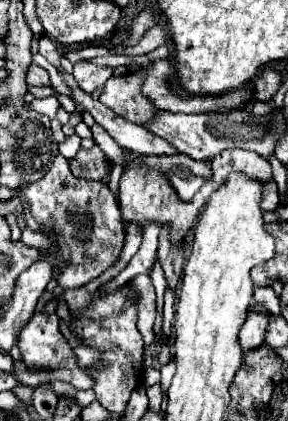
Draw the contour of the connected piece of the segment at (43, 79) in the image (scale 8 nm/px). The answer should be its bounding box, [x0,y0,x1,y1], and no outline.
[26,65,52,87]

